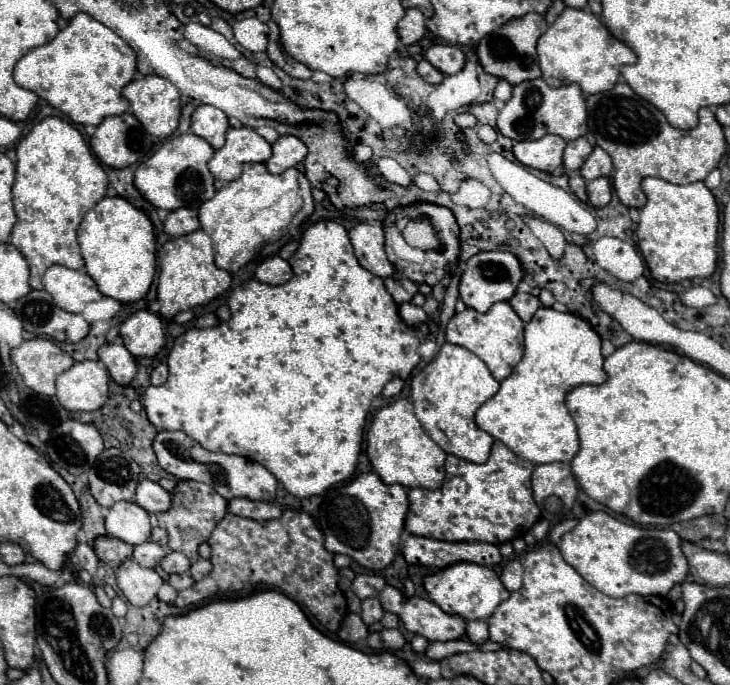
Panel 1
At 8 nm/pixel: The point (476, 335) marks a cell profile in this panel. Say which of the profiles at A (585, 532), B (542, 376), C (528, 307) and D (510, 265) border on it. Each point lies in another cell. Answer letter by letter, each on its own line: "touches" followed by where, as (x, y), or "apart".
A: apart
B: touches (522, 355)
C: touches (516, 311)
D: touches (488, 309)

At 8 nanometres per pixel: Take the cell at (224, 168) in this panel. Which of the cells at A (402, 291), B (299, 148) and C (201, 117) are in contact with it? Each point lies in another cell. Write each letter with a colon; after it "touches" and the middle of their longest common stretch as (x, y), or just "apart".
A: apart
B: touches (272, 152)
C: touches (224, 140)

